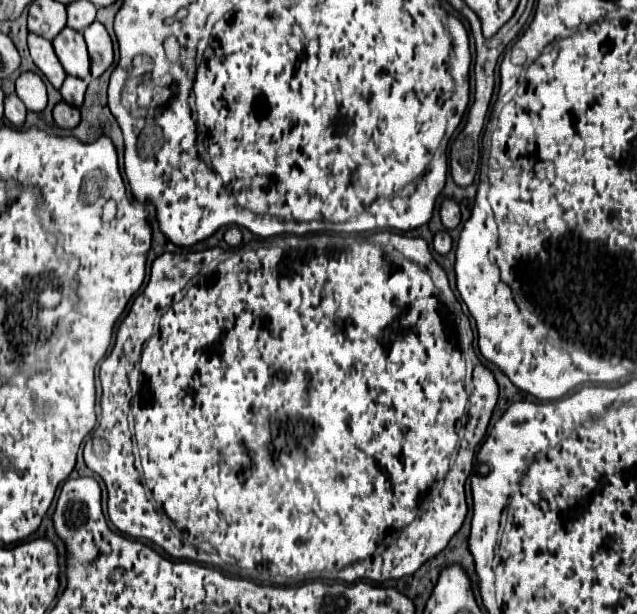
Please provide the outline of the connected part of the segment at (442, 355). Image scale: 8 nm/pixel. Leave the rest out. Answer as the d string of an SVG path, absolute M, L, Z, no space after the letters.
M382 231L347 238L313 234L291 236L291 242L289 238L277 240L285 240L285 248L263 246L257 250L233 252L214 247L197 252L165 252L155 258L145 290L133 300L129 314L119 324L113 350L101 362L101 418L97 430L85 444L85 464L89 470L99 474L107 486L107 514L115 528L133 538L151 540L173 558L215 564L225 572L237 572L241 578L261 582L265 582L265 576L297 578L301 574L317 576L321 572L333 580L339 578L345 582L399 580L413 574L423 562L439 554L453 534L457 534L467 516L465 482L473 472L475 448L479 440L483 440L497 404L497 382L493 374L477 360L473 366L471 385L467 385L467 362L461 342L471 336L469 318L463 314L461 304L453 296L447 273L433 260L423 238Z

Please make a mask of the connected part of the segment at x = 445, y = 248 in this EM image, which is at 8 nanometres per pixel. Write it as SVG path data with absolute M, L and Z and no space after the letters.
M439 230L439 232L435 232L433 248L435 248L439 254L447 254L447 252L451 250L451 236L449 236L445 230Z

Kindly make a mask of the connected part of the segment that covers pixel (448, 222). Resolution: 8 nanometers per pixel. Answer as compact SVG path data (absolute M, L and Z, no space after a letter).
M445 198L441 202L441 208L439 208L439 214L441 214L441 222L447 230L451 228L457 228L457 224L461 222L461 212L459 212L459 204L455 202L455 198Z

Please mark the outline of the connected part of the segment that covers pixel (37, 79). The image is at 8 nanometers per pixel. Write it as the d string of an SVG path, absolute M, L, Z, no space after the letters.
M23 72L17 78L15 86L17 86L15 92L21 98L21 102L27 106L27 110L41 112L47 106L47 90L45 90L45 84L39 74Z

